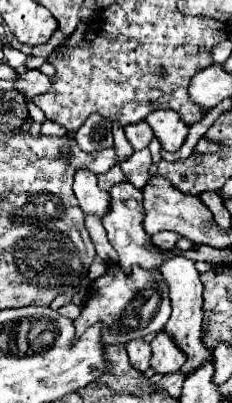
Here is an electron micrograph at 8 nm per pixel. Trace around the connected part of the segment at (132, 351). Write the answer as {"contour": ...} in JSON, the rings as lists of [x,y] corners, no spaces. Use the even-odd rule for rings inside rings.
{"contour":[[[134,339],[126,345],[126,351],[128,351],[128,357],[130,357],[130,363],[134,369],[138,371],[146,371],[150,367],[150,357],[152,357],[152,351],[150,351],[150,345],[144,341],[144,339]]]}

